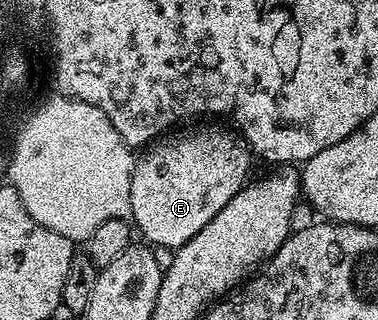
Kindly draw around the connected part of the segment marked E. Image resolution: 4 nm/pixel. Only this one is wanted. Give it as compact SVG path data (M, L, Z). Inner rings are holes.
M191 128L188 132L175 130L142 149L143 157L140 155L135 161L129 186L129 206L130 219L138 235L140 232L144 236L140 237L148 245L174 250L189 242L189 238L193 238L197 230L205 230L205 226L209 226L209 222L213 222L213 218L217 218L220 210L229 203L229 198L233 198L233 194L240 192L248 183L247 171L251 168L253 153L242 136L227 128Z

